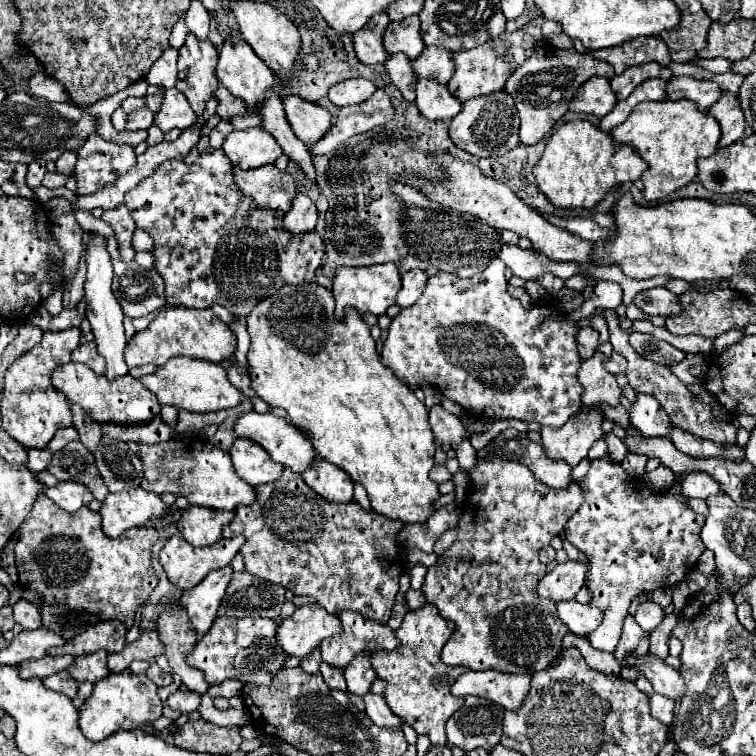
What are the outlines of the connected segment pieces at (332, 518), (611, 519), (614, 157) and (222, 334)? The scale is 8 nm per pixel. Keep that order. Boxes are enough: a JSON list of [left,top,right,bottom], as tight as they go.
[[222,468,404,624],[562,454,704,652],[534,118,646,208],[126,308,236,366]]

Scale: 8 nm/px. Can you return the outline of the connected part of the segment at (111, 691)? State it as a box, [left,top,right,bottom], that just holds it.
[78,670,162,738]

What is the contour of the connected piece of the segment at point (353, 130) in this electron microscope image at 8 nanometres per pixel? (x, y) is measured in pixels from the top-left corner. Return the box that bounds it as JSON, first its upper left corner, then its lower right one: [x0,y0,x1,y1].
[312,88,394,154]

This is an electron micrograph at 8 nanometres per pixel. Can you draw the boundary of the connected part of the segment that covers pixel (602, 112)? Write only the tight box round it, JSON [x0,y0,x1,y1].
[570,76,618,116]

